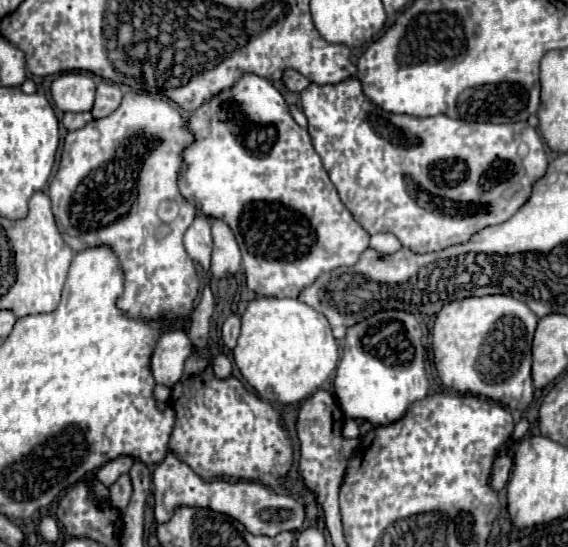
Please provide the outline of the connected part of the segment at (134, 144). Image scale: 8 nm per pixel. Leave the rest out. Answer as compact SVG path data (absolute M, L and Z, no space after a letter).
M126 93L120 107L102 119L92 119L64 139L62 161L48 187L56 225L64 241L82 251L94 245L112 245L124 269L124 295L118 305L130 317L142 319L188 319L192 303L198 295L198 277L188 257L182 237L196 217L196 207L178 191L178 173L184 165L182 153L192 145L194 137L188 129L188 113L180 111L170 99L148 93Z

